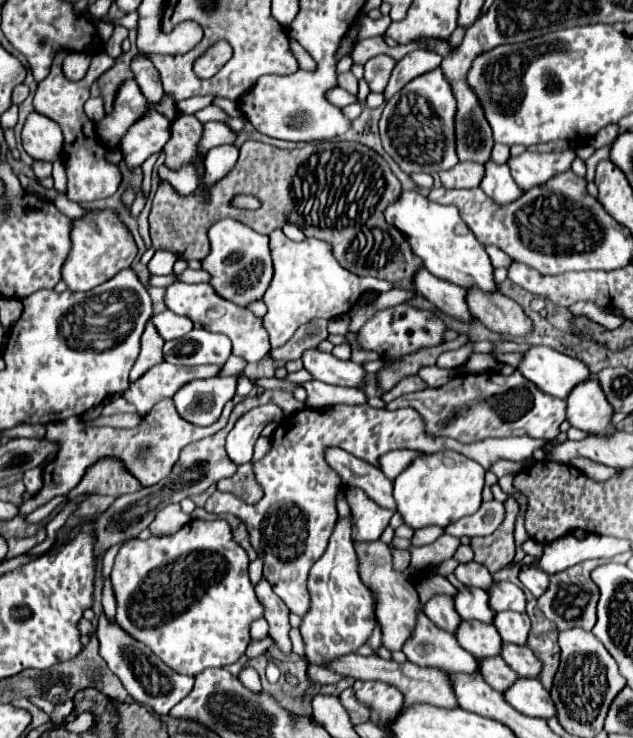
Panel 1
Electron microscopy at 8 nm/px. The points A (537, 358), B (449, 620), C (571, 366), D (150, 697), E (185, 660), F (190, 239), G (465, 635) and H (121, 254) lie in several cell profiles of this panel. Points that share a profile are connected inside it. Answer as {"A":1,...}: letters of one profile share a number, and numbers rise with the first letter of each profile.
{"A":1,"B":2,"C":1,"D":3,"E":4,"F":5,"G":6,"H":7}

